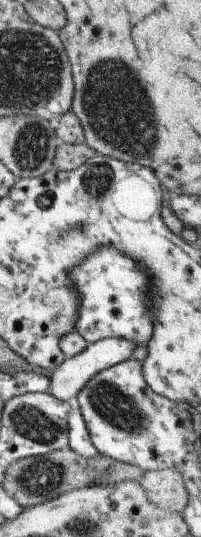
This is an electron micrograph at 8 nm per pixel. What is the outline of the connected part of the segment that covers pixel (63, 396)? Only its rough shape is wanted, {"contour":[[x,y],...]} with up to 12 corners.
{"contour":[[136,341],[89,343],[53,370],[48,393],[75,403],[95,374],[130,359]]}

